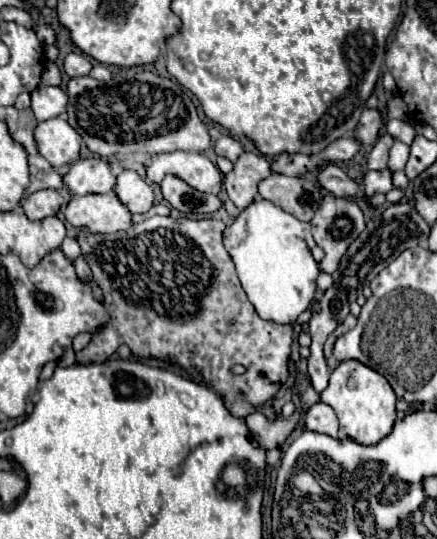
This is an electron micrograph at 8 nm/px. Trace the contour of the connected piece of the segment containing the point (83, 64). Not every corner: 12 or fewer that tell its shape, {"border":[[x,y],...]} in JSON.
{"border":[[71,52],[65,72],[71,78],[87,76],[93,64],[87,54]]}

